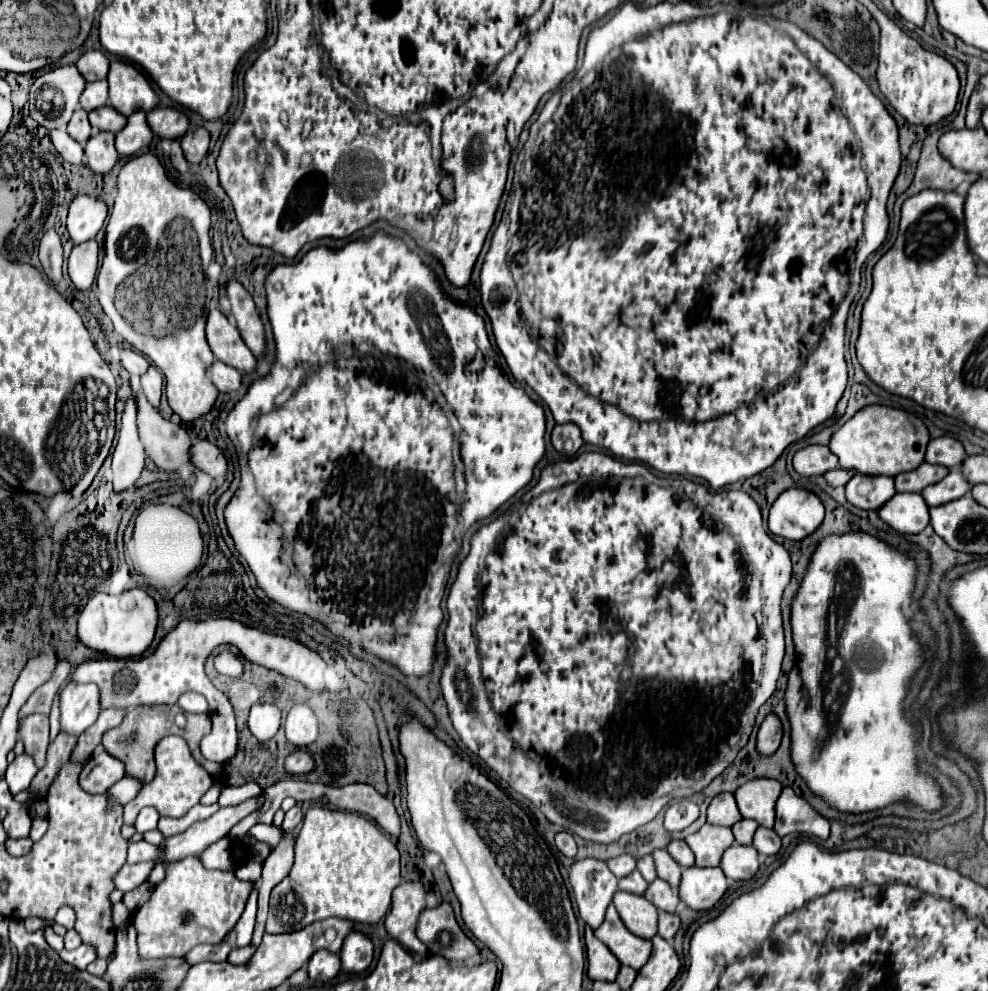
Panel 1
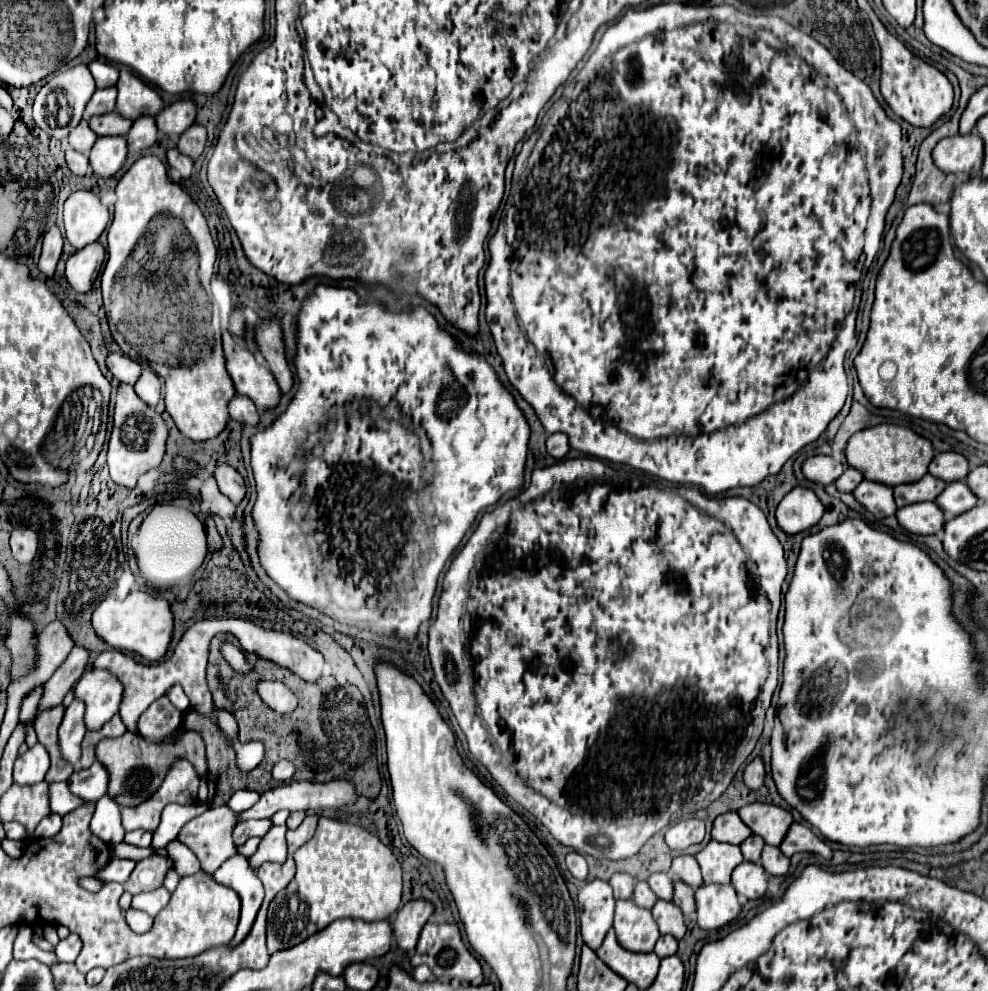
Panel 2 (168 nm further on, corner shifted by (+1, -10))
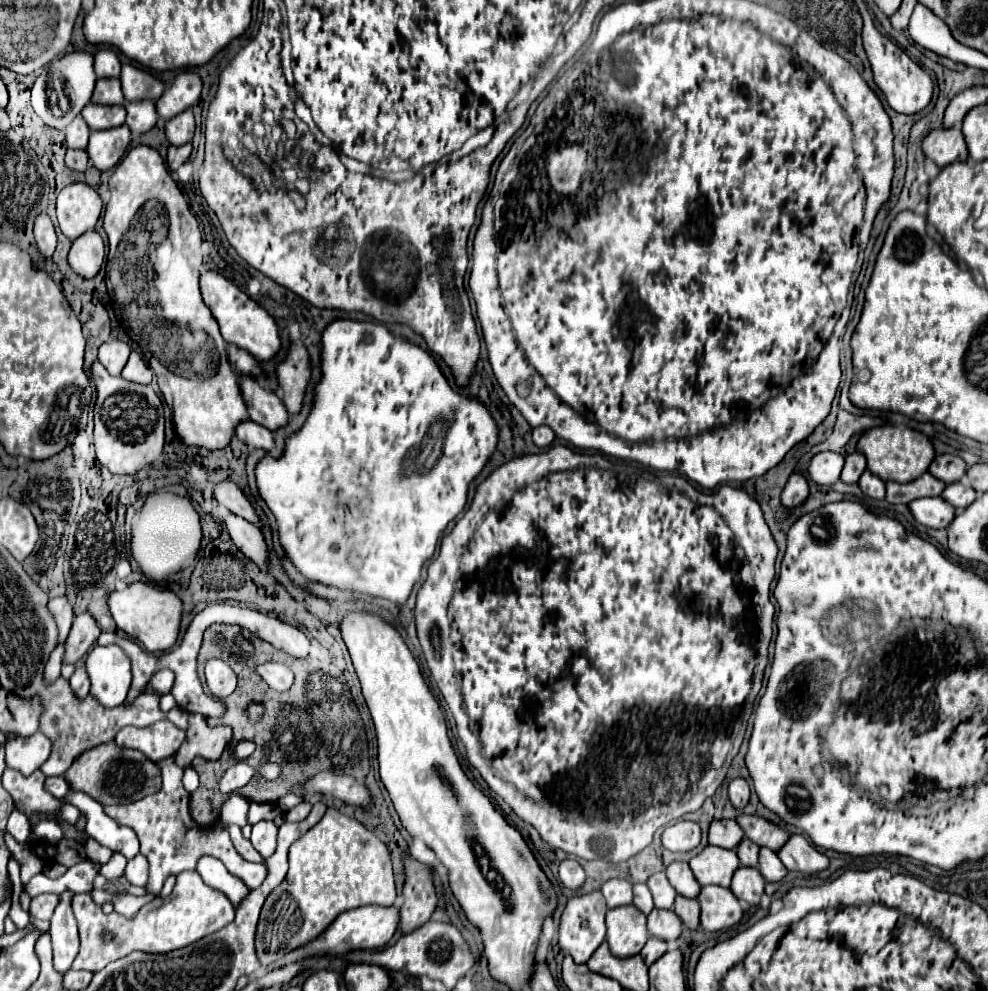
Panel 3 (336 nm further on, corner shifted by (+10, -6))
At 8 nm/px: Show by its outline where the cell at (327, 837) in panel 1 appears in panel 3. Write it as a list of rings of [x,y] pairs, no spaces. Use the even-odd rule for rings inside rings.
[[[328,808],[322,820],[298,838],[288,852],[290,870],[262,906],[256,930],[256,954],[262,966],[280,960],[294,948],[314,940],[342,912],[366,904],[392,906],[396,884],[386,844],[358,820]]]

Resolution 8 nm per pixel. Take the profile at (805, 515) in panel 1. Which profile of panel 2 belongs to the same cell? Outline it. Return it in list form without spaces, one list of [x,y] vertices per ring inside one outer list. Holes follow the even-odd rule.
[[[793,488],[777,506],[777,522],[787,534],[809,530],[819,522],[825,508],[811,488]]]

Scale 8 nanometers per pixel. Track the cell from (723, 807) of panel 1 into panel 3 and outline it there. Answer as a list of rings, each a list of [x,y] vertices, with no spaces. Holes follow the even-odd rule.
[[[714,820],[708,828],[708,842],[722,848],[736,848],[744,838],[744,832],[736,824],[736,820]]]

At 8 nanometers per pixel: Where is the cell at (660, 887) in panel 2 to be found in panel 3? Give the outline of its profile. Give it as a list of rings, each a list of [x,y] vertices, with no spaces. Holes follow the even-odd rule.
[[[656,872],[648,878],[648,888],[654,896],[654,906],[656,908],[666,908],[670,910],[672,904],[674,904],[674,898],[676,898],[676,890],[672,888],[672,884],[668,882],[666,874],[664,872]]]

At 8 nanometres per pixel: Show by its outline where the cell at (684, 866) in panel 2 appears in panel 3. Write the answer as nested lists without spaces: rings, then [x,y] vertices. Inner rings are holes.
[[[672,862],[666,868],[666,876],[680,896],[686,896],[686,898],[696,898],[698,896],[700,884],[696,882],[696,878],[692,878],[692,870],[686,862]]]

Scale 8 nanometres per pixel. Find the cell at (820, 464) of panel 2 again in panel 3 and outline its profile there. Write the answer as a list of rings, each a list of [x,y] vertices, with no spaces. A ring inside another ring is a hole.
[[[820,452],[810,460],[808,466],[808,476],[810,480],[814,480],[816,484],[824,484],[830,486],[840,478],[844,466],[844,456],[836,454],[836,452]]]

